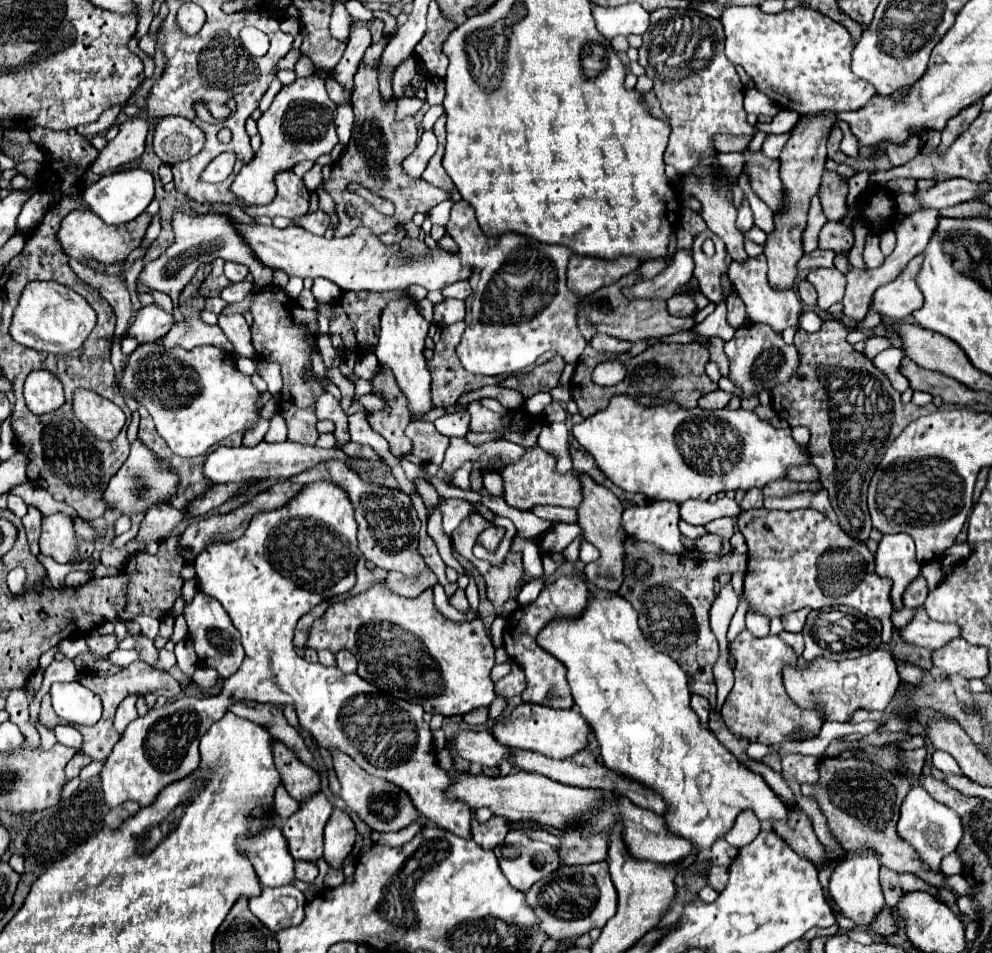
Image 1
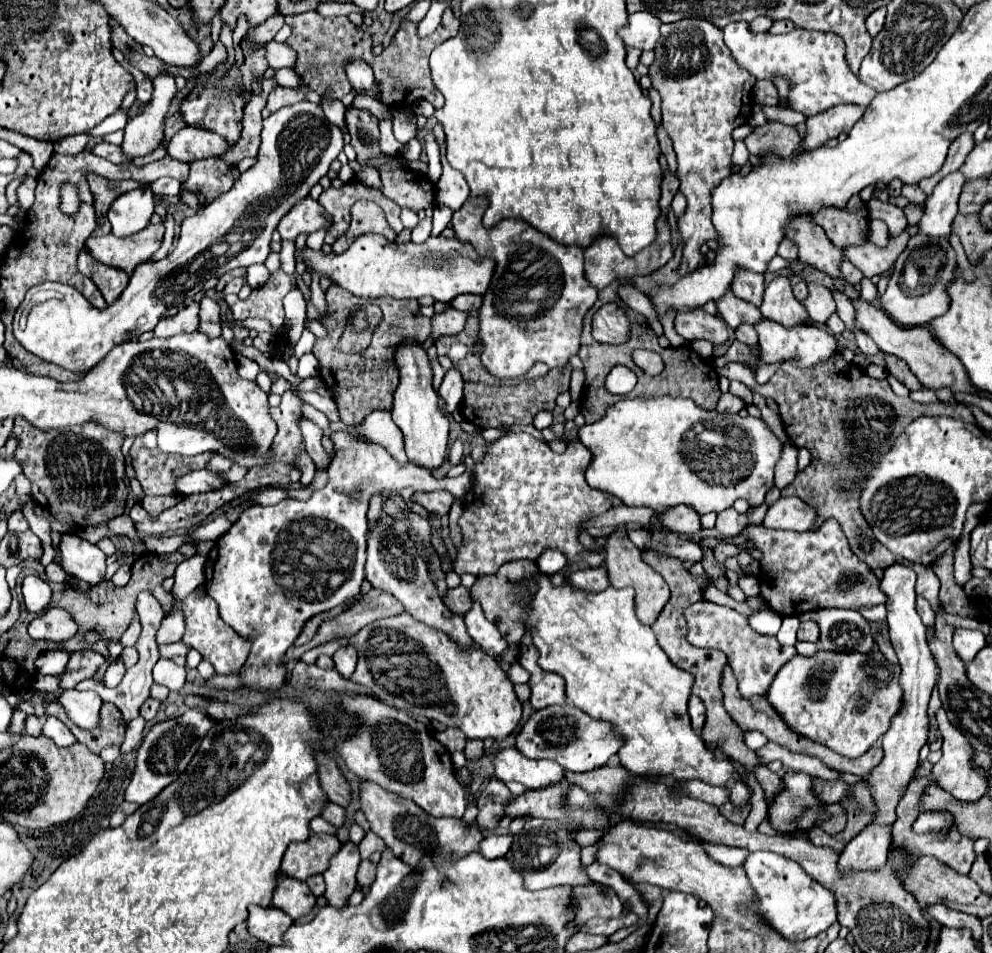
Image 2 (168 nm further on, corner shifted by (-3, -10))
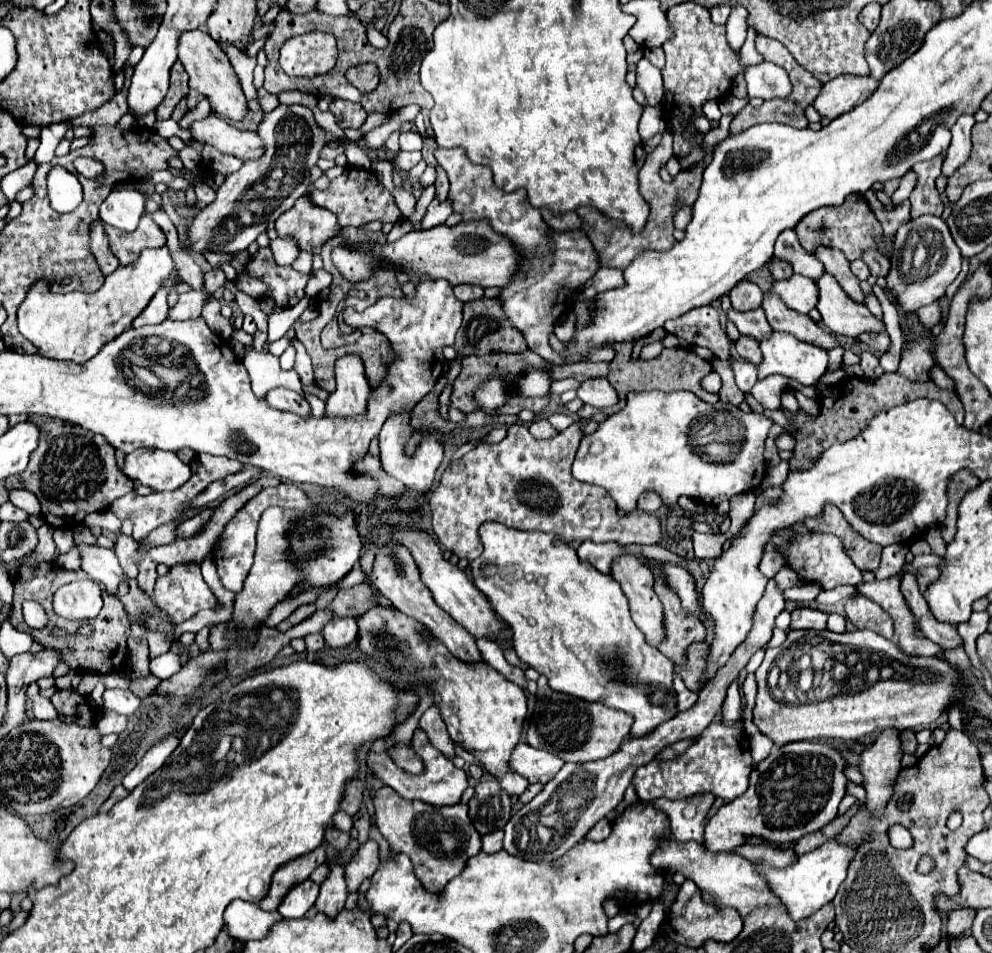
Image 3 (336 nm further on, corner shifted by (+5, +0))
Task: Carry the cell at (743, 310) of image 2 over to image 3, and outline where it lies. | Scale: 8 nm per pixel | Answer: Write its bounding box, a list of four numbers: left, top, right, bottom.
[727,307,771,341]

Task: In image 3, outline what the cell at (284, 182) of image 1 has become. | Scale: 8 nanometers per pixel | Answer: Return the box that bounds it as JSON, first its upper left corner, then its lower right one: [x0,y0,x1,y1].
[275,195,339,253]

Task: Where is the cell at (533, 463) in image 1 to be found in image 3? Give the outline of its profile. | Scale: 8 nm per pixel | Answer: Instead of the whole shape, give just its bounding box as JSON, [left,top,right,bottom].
[431,423,661,561]

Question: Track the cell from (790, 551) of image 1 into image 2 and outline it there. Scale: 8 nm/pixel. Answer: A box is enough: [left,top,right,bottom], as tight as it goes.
[745,519,885,615]

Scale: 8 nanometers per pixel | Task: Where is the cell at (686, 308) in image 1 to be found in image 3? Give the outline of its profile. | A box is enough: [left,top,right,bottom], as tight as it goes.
[665,305,731,359]

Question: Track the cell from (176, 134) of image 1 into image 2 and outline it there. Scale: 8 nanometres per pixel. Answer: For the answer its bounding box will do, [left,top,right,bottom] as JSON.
[167,127,229,163]

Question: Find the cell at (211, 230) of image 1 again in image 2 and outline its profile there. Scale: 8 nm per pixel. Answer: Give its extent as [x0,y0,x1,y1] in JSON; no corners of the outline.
[15,101,343,373]

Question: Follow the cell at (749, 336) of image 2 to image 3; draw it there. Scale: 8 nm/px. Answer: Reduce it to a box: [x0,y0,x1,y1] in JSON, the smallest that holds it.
[735,335,759,363]

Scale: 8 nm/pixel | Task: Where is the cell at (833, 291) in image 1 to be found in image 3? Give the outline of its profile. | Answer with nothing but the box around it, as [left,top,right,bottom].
[771,275,819,313]

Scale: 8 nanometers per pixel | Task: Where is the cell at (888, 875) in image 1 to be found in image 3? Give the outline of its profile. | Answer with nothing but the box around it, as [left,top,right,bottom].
[947,909,975,935]

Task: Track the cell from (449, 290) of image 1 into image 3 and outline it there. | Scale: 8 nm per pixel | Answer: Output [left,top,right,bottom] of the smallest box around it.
[453,285,483,301]

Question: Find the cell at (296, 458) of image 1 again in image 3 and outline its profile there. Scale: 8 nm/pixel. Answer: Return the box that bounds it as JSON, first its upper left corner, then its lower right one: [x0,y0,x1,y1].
[123,449,191,491]

